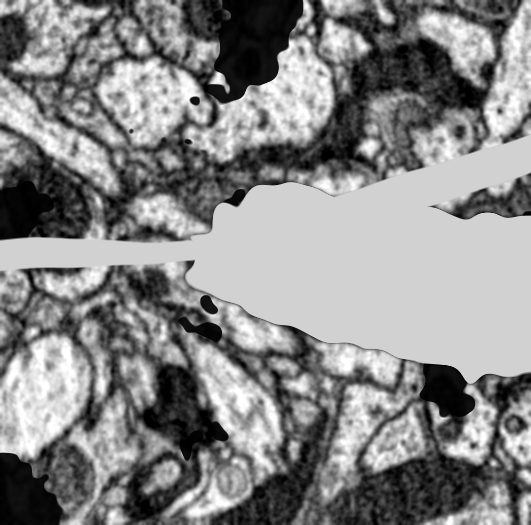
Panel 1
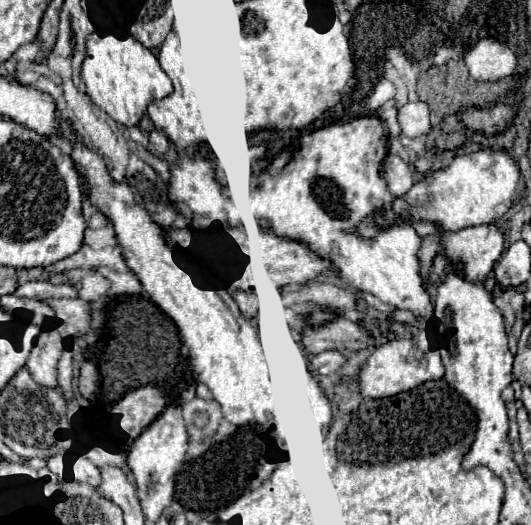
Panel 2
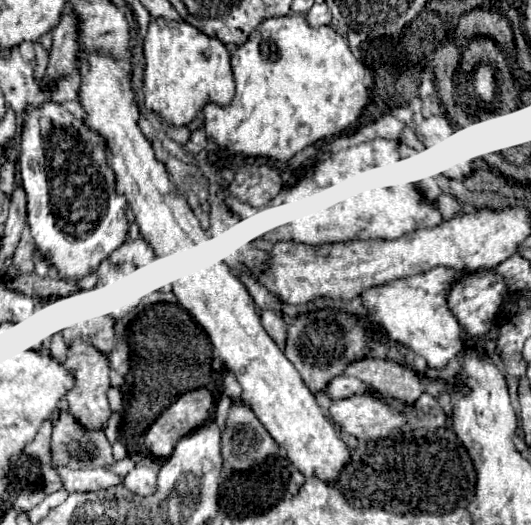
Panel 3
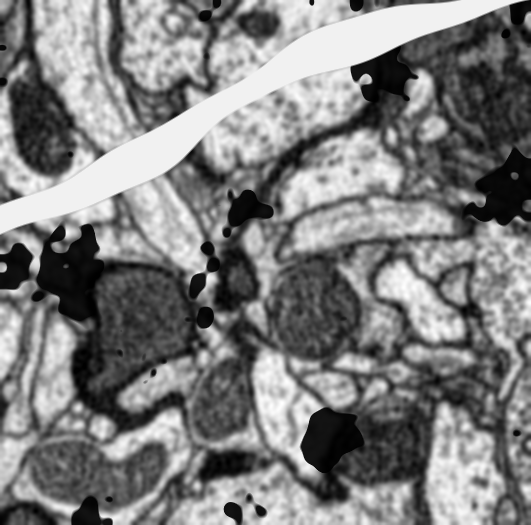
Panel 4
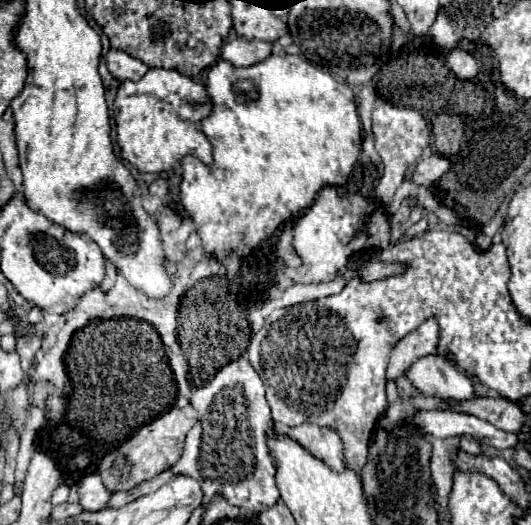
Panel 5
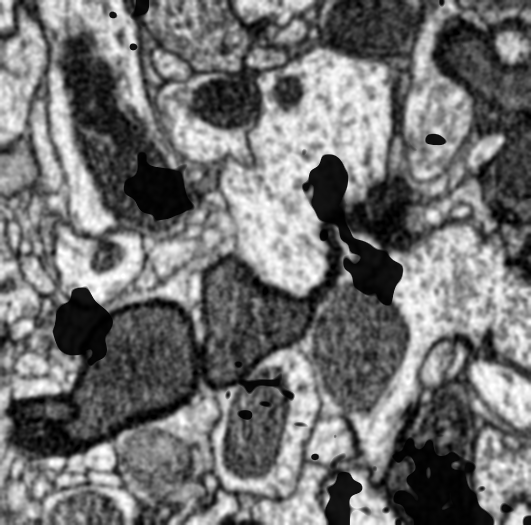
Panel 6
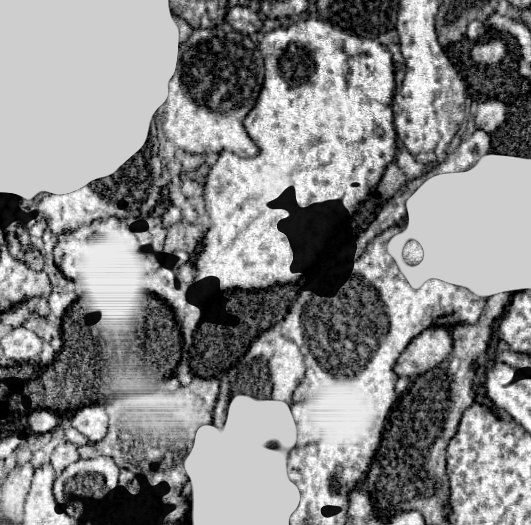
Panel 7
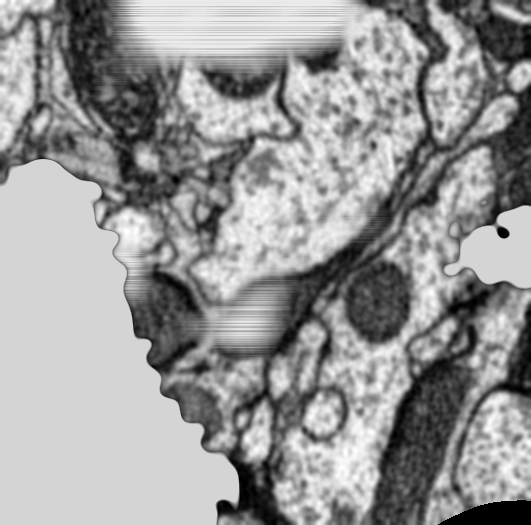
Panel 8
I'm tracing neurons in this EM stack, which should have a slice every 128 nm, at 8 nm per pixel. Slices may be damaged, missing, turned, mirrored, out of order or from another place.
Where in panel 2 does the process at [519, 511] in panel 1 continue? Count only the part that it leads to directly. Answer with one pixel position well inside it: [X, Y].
[530, 404]

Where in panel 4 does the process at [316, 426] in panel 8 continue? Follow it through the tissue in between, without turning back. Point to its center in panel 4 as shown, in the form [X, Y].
[339, 390]

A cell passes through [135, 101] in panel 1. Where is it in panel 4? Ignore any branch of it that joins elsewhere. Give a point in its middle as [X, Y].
[155, 57]

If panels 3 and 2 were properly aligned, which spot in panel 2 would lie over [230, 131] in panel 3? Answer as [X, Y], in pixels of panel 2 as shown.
[183, 134]

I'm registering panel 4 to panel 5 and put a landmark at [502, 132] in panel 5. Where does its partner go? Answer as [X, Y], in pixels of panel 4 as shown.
[517, 85]

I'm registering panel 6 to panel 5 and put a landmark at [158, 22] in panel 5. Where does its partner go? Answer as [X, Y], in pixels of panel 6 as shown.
[200, 31]

